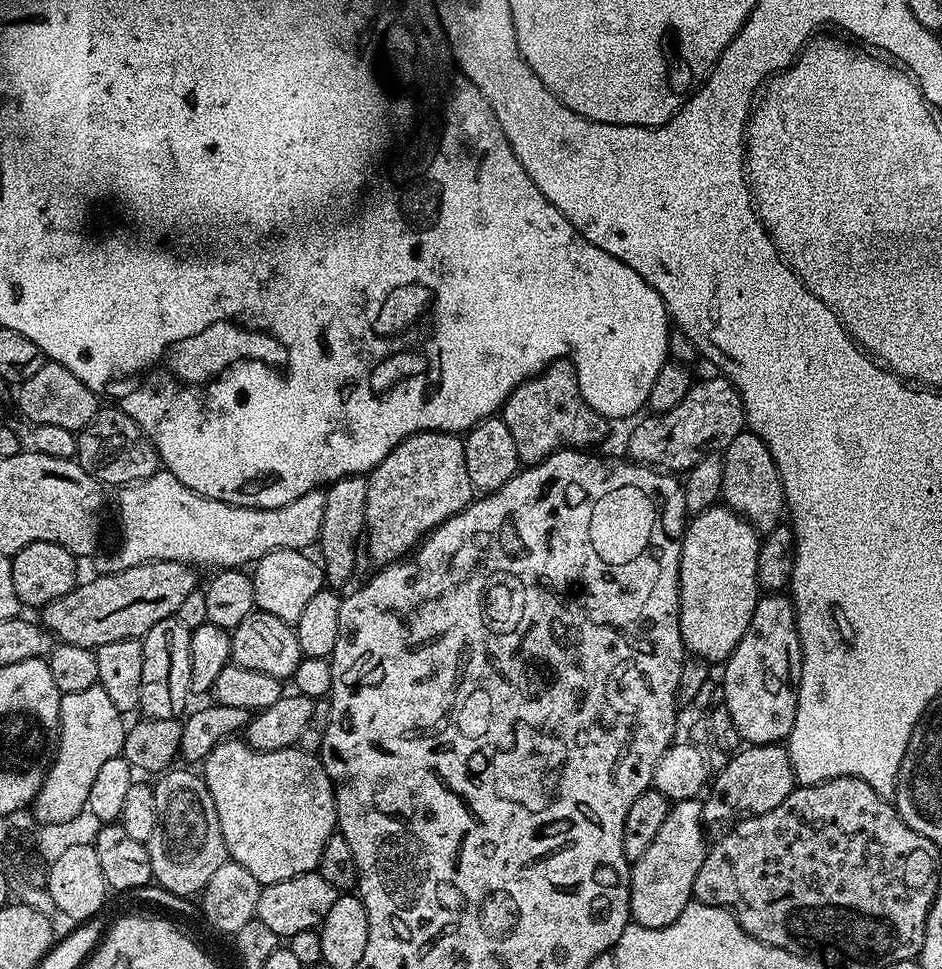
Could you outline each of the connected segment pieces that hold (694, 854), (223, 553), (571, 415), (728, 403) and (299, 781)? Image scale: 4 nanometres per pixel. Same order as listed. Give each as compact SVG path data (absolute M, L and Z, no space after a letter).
M699 799L679 800L668 809L666 822L654 842L646 848L646 854L638 858L630 868L631 919L647 928L670 926L686 910L693 899L694 878L706 855L706 844L700 830L700 815L704 808Z
M161 470L148 480L132 484L132 492L124 492L124 505L118 508L118 515L120 515L118 528L127 530L128 541L118 544L115 564L117 569L133 568L150 560L177 560L193 566L220 564L216 566L232 570L237 566L251 565L279 548L308 550L311 544L313 547L320 539L322 518L326 515L326 498L323 491L317 490L310 494L302 494L302 498L294 498L294 502L286 506L239 508L233 504L223 504L199 496L194 490L178 482L178 478L174 478L171 472Z
M571 359L555 360L542 372L524 380L504 401L502 418L514 438L520 463L531 466L540 463L564 442L566 446L592 446L608 436L609 421L594 411L580 393L580 379Z
M712 375L716 376L701 384L700 381L693 383L686 398L682 398L674 410L648 414L633 430L632 437L628 440L629 453L627 452L633 461L649 466L663 466L680 474L694 467L705 454L727 448L739 432L745 431L746 417L741 392L736 384L723 375Z
M243 739L240 740L217 743L202 760L202 775L214 798L218 822L222 826L222 838L228 847L231 863L250 870L250 874L254 874L262 886L317 871L322 858L322 846L326 846L326 838L330 838L330 834L338 828L336 793L319 755L303 752L298 746L260 752Z

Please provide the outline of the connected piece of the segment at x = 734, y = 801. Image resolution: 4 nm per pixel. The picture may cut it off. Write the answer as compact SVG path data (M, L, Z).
M758 744L741 747L729 759L728 765L715 773L710 792L712 788L712 800L720 804L722 815L747 818L774 810L774 806L781 804L791 794L793 787L794 777L787 747L780 744Z

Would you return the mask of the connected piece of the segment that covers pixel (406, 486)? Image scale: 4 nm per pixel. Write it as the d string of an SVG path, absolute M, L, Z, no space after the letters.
M415 432L405 438L397 448L390 450L390 454L386 454L386 458L382 458L380 465L372 469L368 476L364 519L378 528L370 548L377 565L387 566L411 553L433 528L468 507L473 499L474 489L470 474L466 474L464 441L457 433Z

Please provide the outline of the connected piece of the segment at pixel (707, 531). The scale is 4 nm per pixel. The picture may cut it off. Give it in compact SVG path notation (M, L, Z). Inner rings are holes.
M713 506L704 512L695 513L687 521L680 548L680 633L685 649L691 655L709 662L727 661L728 655L738 646L746 626L760 600L762 589L758 576L761 537L755 528L739 512L728 506Z

